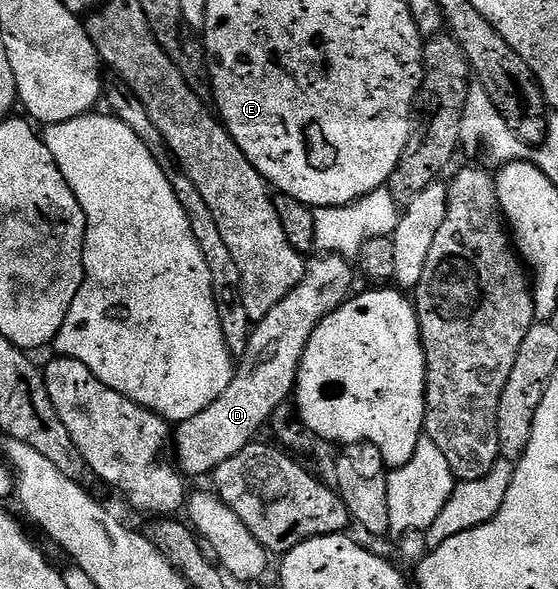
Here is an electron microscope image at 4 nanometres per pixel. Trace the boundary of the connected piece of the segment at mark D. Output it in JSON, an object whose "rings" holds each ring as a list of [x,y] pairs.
{"rings":[[[318,255],[313,260],[307,264],[304,279],[300,279],[298,286],[284,299],[280,299],[280,303],[276,303],[276,307],[272,307],[272,311],[268,311],[268,315],[264,315],[264,319],[251,328],[248,347],[237,362],[234,377],[228,383],[228,387],[224,387],[220,399],[204,407],[200,415],[192,415],[192,419],[177,422],[172,433],[172,453],[174,449],[175,455],[178,456],[177,468],[187,478],[202,477],[205,473],[206,476],[213,474],[214,469],[220,467],[220,463],[244,451],[244,447],[248,447],[257,438],[254,436],[261,429],[267,428],[272,411],[276,411],[276,407],[285,405],[291,400],[294,386],[298,384],[300,359],[304,355],[304,347],[308,347],[312,331],[329,313],[339,309],[348,300],[352,293],[350,284],[354,281],[355,270],[347,258]]]}

